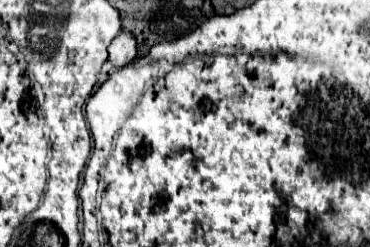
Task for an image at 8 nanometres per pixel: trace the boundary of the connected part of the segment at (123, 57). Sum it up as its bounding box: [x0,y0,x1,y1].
[108,32,136,68]

